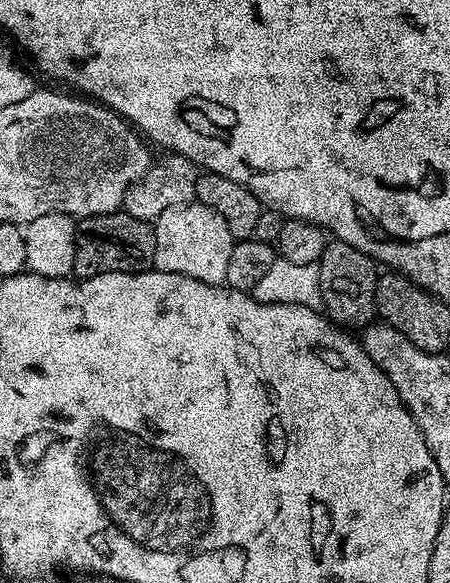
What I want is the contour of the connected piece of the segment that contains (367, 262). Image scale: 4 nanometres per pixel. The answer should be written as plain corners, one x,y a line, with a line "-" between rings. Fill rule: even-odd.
330,240
324,248
324,256
316,265
320,272
322,305
329,321
342,328
362,328
375,321
374,293
379,271
373,258
352,248
346,242

